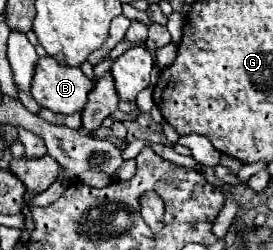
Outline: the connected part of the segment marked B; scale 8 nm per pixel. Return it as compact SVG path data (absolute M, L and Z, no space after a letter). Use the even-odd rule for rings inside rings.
M47 56L39 60L31 94L41 108L57 114L75 114L85 108L91 88L93 80L89 80L81 68L59 64Z

